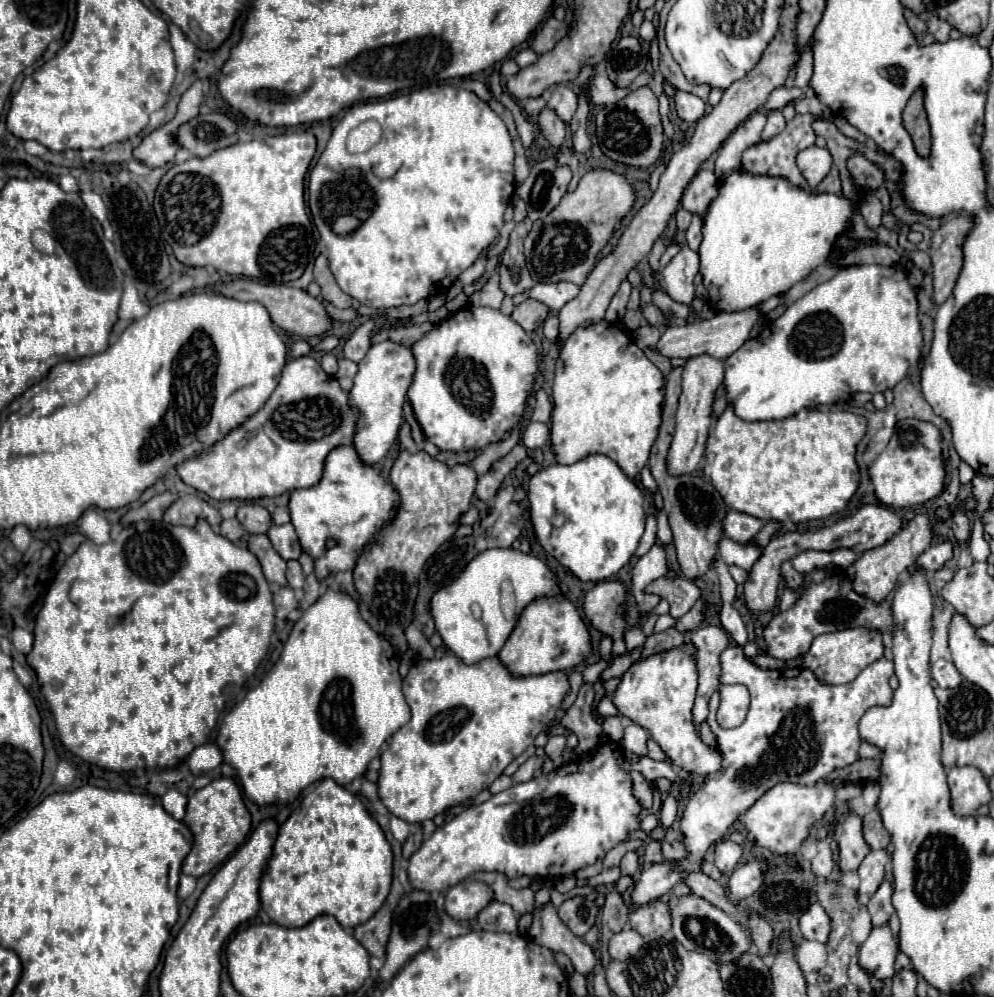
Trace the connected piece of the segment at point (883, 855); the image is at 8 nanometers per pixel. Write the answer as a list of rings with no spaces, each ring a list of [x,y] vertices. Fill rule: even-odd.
[[[872,850],[864,862],[858,868],[860,876],[860,888],[858,894],[872,894],[878,890],[878,886],[884,882],[884,868],[890,862],[888,850]]]

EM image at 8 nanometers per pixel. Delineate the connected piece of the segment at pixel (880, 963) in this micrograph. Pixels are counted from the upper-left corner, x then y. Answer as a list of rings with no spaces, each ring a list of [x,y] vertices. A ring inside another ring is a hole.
[[[872,928],[868,940],[860,946],[858,966],[876,980],[888,980],[894,976],[894,958],[898,954],[898,942],[890,928]]]

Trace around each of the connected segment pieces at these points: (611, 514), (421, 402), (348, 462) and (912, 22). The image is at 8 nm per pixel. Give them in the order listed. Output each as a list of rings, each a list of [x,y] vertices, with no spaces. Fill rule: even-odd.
[[[596,454],[588,456],[572,466],[554,464],[546,470],[540,470],[530,478],[528,488],[530,516],[536,530],[540,546],[554,556],[564,568],[568,568],[580,580],[596,582],[614,576],[634,554],[638,540],[644,532],[644,496],[642,490],[630,480],[614,460],[608,456]]]
[[[464,306],[412,344],[412,352],[416,356],[416,376],[408,390],[408,398],[426,440],[436,444],[442,452],[482,450],[488,444],[506,440],[518,426],[536,382],[538,346],[510,316],[492,308]]]
[[[340,446],[328,454],[322,480],[312,488],[294,490],[288,508],[302,552],[314,560],[314,574],[324,582],[328,576],[348,572],[356,566],[362,550],[376,538],[380,528],[396,516],[396,506],[398,492],[382,476],[382,470],[364,464],[352,446]],[[328,540],[336,544],[326,546]]]
[[[904,10],[904,18],[906,18],[906,24],[908,24],[908,28],[912,30],[912,34],[914,34],[916,38],[924,38],[924,36],[926,36],[926,22],[918,20],[914,12]]]

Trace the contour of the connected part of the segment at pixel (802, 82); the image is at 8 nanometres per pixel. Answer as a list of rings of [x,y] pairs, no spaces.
[[[806,50],[798,62],[798,68],[794,74],[790,74],[790,78],[786,80],[785,86],[798,86],[798,88],[804,88],[808,86],[810,78],[812,78],[812,70],[814,70],[814,58],[812,58],[812,52]]]

